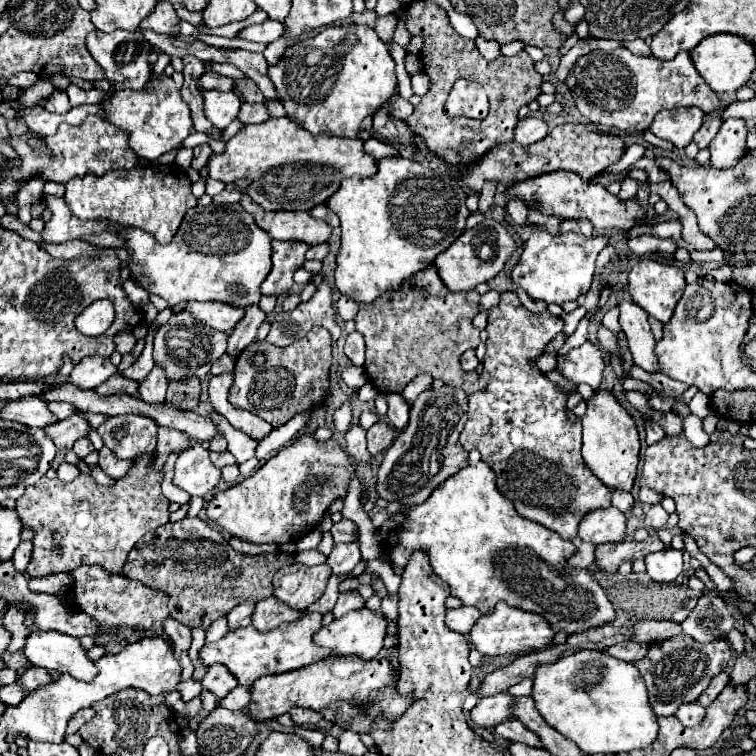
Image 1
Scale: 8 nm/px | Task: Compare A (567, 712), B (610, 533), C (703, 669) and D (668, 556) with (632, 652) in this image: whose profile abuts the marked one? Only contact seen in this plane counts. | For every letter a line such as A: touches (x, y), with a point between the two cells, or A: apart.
A: touches (618, 658)
B: apart
C: touches (645, 655)
D: apart

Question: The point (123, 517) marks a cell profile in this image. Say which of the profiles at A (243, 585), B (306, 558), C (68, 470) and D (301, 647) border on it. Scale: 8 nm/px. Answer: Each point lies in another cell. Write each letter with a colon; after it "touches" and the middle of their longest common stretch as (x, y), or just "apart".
A: touches (138, 542)
B: apart
C: touches (67, 481)
D: apart

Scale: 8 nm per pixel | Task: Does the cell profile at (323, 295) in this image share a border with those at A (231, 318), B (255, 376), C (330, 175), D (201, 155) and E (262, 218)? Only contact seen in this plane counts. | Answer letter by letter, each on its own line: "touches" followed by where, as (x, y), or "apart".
A: apart
B: touches (303, 337)
C: apart
D: apart
E: apart

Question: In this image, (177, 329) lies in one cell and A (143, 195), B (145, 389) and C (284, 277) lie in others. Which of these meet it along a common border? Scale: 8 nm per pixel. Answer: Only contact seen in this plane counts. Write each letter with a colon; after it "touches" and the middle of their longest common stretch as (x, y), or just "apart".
A: apart
B: touches (163, 369)
C: apart

